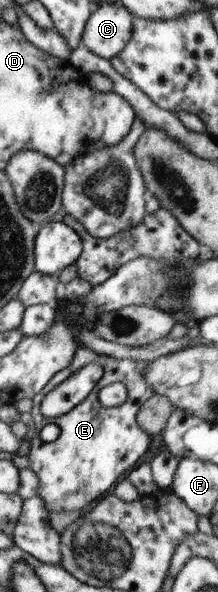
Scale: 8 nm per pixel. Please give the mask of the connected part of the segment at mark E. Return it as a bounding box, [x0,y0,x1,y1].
[27,346,154,513]

